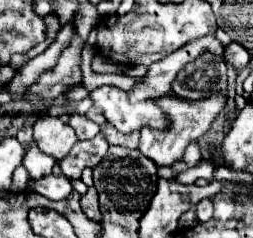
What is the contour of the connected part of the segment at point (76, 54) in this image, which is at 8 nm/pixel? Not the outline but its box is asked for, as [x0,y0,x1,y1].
[27,33,83,99]

